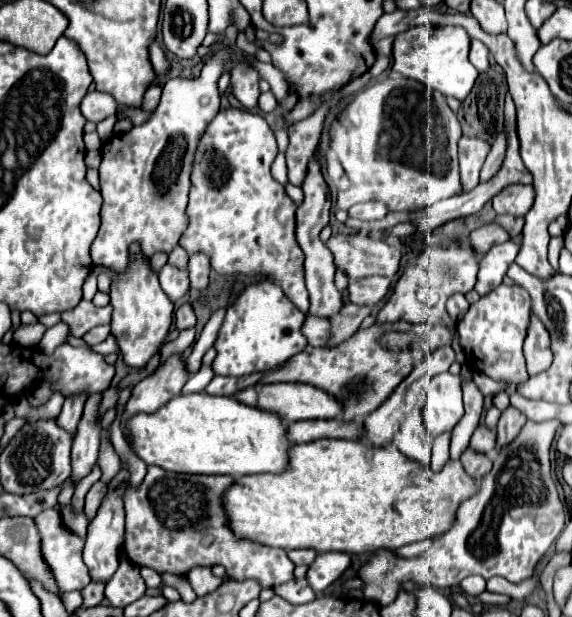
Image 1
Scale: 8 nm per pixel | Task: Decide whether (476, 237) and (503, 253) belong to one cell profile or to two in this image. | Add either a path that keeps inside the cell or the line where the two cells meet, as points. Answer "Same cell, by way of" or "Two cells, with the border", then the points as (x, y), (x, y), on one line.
Two cells, with the border (480, 258), (488, 250), (491, 250), (492, 246), (497, 246), (498, 244), (509, 242), (509, 240)

